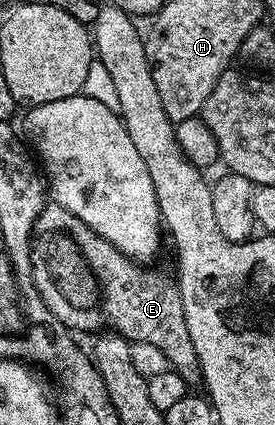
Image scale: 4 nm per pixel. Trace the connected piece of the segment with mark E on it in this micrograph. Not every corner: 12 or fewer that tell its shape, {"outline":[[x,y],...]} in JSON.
{"outline":[[55,204],[31,285],[71,331],[200,371],[177,285]]}

